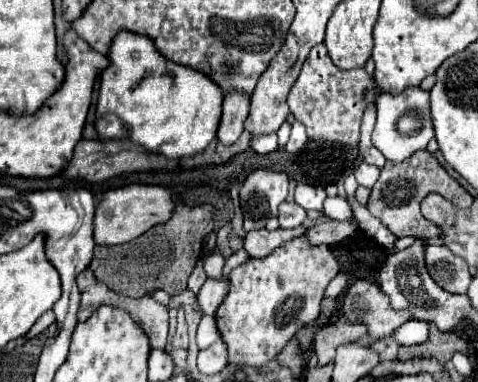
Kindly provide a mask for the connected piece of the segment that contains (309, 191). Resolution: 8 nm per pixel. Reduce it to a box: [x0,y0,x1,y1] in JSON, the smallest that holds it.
[295,184,325,210]

